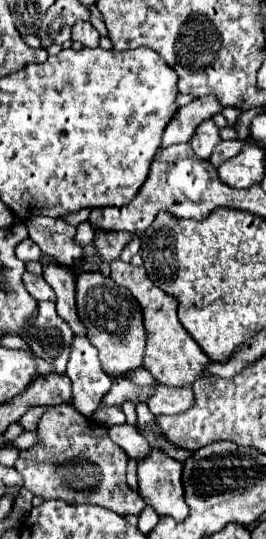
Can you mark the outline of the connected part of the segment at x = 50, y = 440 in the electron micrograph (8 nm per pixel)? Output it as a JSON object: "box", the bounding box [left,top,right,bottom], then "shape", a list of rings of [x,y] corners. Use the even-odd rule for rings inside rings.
{"box":[16,404,144,516],"shape":[[[68,404],[48,406],[36,428],[40,442],[20,452],[16,470],[24,478],[24,486],[44,500],[60,498],[70,504],[96,504],[120,516],[138,516],[144,510],[144,500],[126,484],[128,454],[110,440],[108,428],[80,416]]]}

